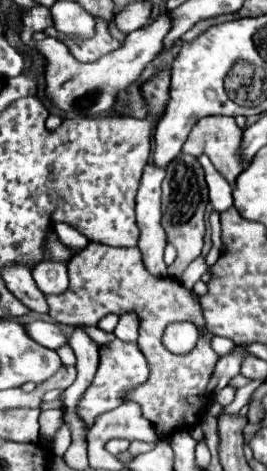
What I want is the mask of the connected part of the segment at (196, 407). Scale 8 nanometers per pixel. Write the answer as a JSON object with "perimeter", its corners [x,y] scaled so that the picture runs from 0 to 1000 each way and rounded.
{"perimeter":[[[333,516],[303,537],[273,541],[251,558],[258,571],[258,614],[228,626],[184,626],[184,669],[199,682],[243,690],[363,690],[363,682],[408,665],[468,669],[506,665],[521,677],[521,741],[551,758],[566,796],[551,813],[498,826],[483,843],[521,843],[536,881],[596,907],[610,919],[715,911],[760,894],[775,864],[775,813],[798,796],[820,754],[790,741],[790,724],[753,711],[730,741],[700,754],[655,754],[618,741],[603,715],[625,690],[655,682],[715,682],[738,699],[768,694],[760,660],[745,639],[723,635],[715,618],[693,614],[648,588],[566,584],[513,524],[416,524],[386,516]]]}

